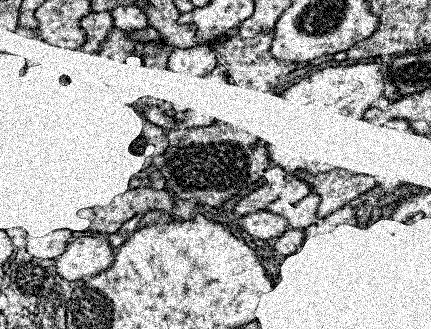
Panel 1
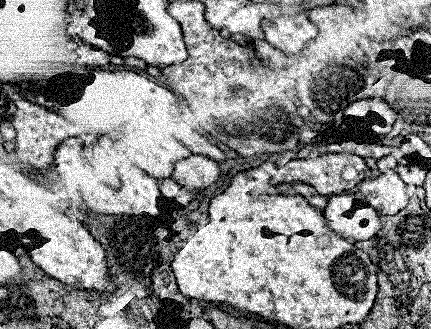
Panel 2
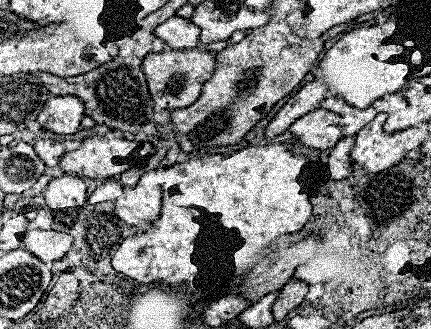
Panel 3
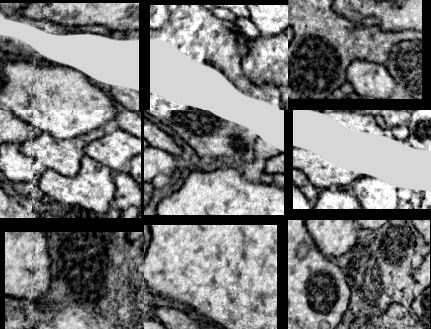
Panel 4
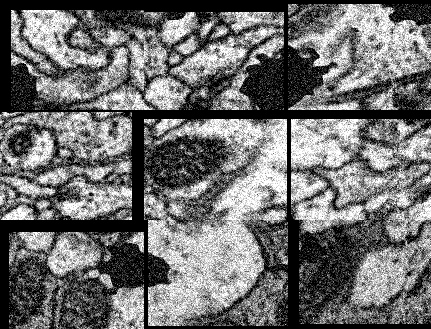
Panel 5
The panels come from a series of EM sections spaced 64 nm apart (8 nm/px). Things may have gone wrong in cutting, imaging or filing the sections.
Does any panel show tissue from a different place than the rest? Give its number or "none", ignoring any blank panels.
none

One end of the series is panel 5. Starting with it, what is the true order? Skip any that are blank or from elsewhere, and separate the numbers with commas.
5, 1, 2, 4, 3

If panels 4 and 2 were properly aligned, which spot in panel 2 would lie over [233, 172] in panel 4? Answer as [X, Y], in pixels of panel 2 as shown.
[273, 163]

